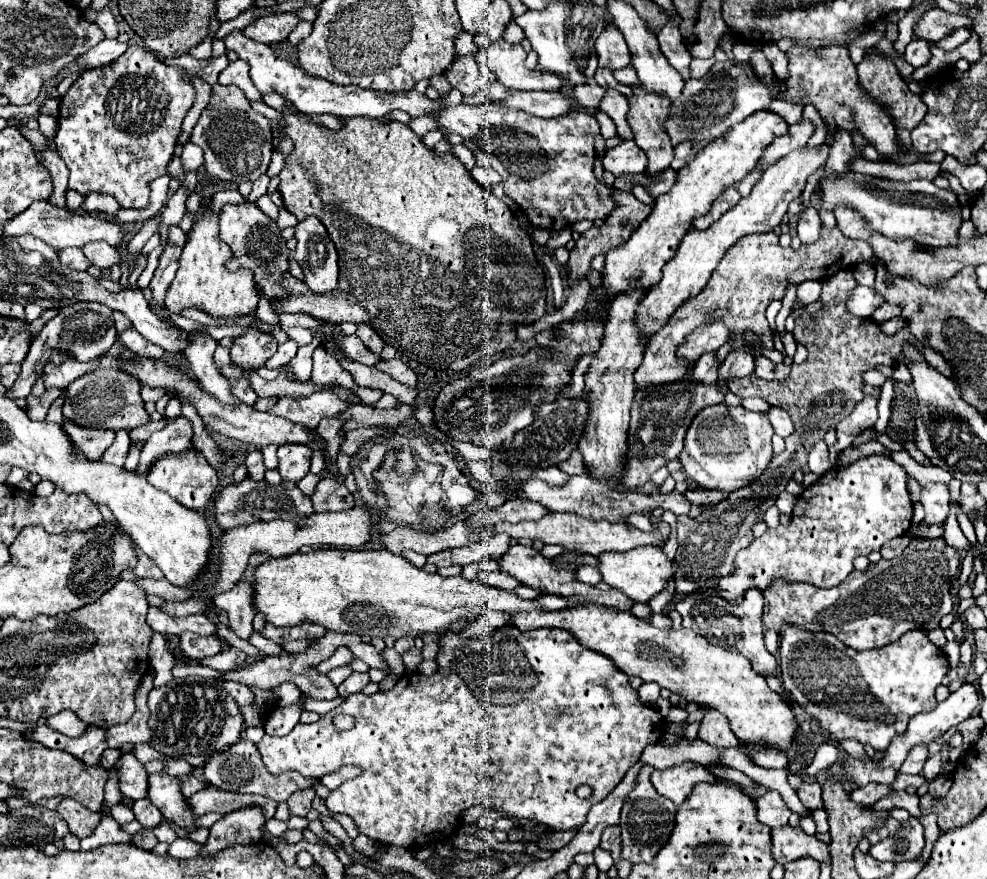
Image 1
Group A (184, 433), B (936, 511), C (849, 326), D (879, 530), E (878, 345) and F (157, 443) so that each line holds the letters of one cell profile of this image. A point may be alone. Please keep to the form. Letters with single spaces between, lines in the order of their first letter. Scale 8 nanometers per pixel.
A F
B
C E
D

